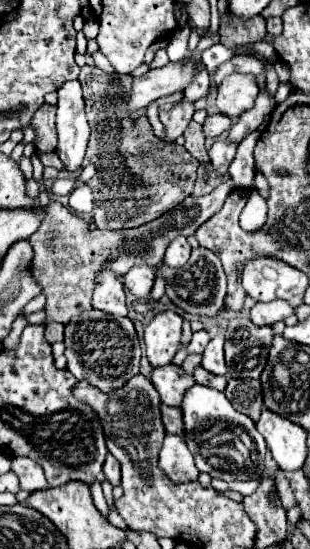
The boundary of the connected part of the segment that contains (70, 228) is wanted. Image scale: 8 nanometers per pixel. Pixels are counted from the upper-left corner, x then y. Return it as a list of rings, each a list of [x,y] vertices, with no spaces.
[[[36,154],[31,156],[33,166],[33,179],[40,183],[38,203],[46,207],[46,217],[40,225],[40,229],[30,237],[30,245],[34,249],[34,261],[32,261],[32,275],[34,279],[44,287],[46,295],[46,319],[68,323],[72,317],[80,315],[86,309],[92,309],[92,289],[94,279],[100,269],[112,269],[116,275],[126,275],[136,265],[152,265],[158,267],[162,263],[164,251],[176,237],[194,235],[196,229],[208,221],[212,215],[216,215],[226,197],[228,197],[228,181],[218,185],[210,195],[204,197],[186,197],[176,209],[168,211],[160,219],[146,223],[136,229],[120,229],[120,231],[88,231],[88,225],[84,219],[70,213],[68,207],[60,205],[48,197],[43,185],[44,165]]]

